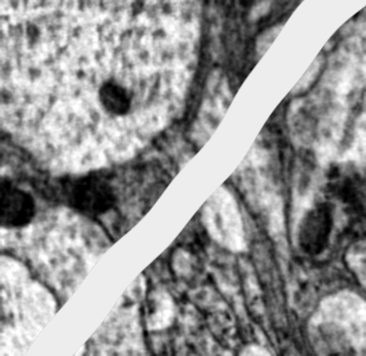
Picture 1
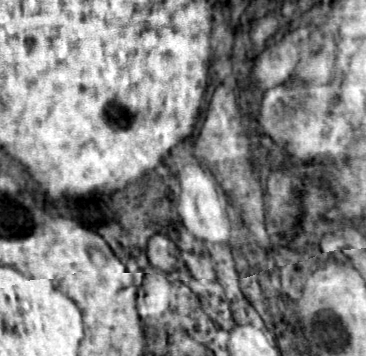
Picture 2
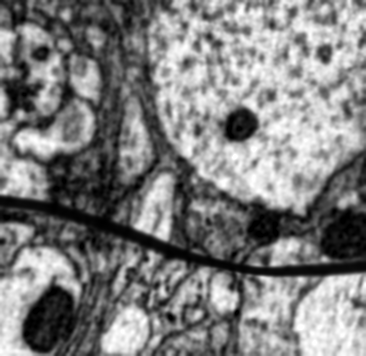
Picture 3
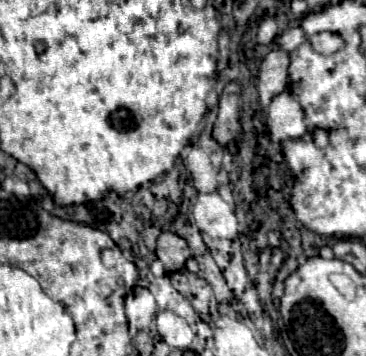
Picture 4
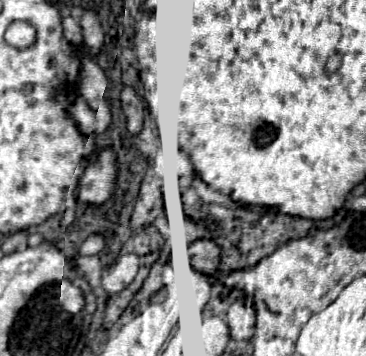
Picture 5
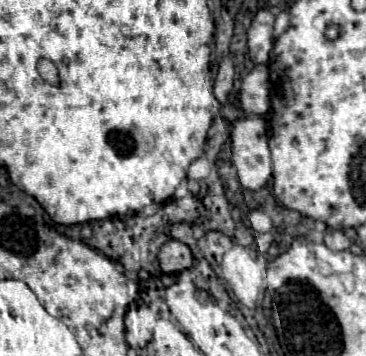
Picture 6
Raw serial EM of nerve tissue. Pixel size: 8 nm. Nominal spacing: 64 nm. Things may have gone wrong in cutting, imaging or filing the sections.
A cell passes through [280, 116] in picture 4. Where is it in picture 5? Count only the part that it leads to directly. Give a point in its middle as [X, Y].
[83, 116]

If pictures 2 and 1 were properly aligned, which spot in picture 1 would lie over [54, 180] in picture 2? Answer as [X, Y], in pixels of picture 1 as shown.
[53, 168]

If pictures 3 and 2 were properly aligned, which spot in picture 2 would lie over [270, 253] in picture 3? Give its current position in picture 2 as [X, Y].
[84, 241]

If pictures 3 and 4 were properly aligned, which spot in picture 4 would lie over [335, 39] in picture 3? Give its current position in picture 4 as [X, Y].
[29, 30]

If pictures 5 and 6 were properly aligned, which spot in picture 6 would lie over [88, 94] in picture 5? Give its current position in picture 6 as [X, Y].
[265, 91]

